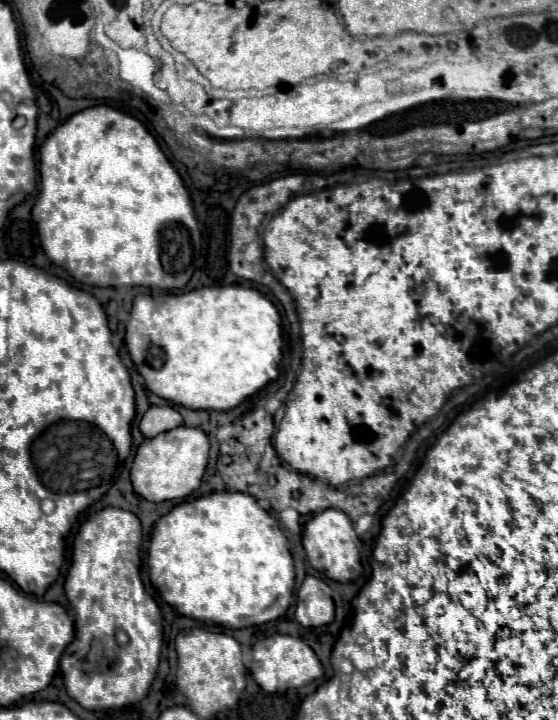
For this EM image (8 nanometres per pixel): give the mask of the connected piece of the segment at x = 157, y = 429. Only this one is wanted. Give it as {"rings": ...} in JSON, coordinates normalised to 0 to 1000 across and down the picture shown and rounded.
{"rings":[[[296,563],[296,565],[267,565],[263,574],[256,576],[253,588],[249,588],[249,596],[263,610],[271,610],[271,607],[281,607],[285,601],[296,601],[303,596],[321,593],[324,588],[328,588],[324,576],[303,563]]]}

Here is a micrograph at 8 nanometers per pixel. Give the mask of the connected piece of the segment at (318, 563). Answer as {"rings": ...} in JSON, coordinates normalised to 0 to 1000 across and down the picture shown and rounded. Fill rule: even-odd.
{"rings":[[[582,707],[550,724],[543,738],[543,760],[557,788],[597,807],[608,807],[608,810],[636,807],[651,796],[647,774],[643,774],[647,751],[633,738],[629,721],[608,707]]]}

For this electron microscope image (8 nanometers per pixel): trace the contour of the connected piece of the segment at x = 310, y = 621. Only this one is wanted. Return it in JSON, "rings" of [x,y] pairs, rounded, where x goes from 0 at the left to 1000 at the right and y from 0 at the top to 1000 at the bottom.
{"rings":[[[557,799],[547,801],[532,824],[532,849],[529,849],[529,860],[543,871],[572,871],[600,860],[597,832],[579,818],[586,818],[586,813],[575,804]]]}

